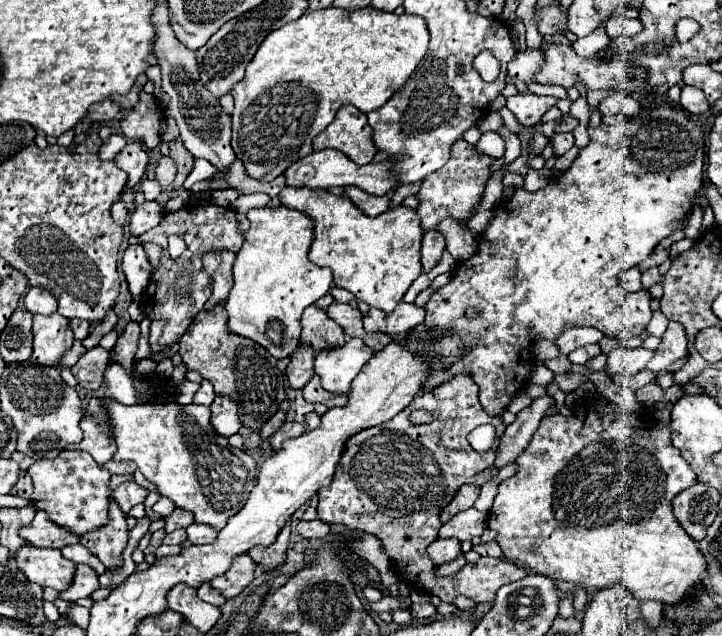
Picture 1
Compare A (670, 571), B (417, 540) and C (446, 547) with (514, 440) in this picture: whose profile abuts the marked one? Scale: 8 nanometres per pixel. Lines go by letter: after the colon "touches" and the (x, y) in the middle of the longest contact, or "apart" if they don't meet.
A: touches (531, 438)
B: touches (498, 445)
C: apart

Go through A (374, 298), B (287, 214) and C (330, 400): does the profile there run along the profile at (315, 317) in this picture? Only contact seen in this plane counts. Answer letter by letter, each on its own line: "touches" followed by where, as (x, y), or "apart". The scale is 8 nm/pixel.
A: apart
B: touches (300, 324)
C: apart

